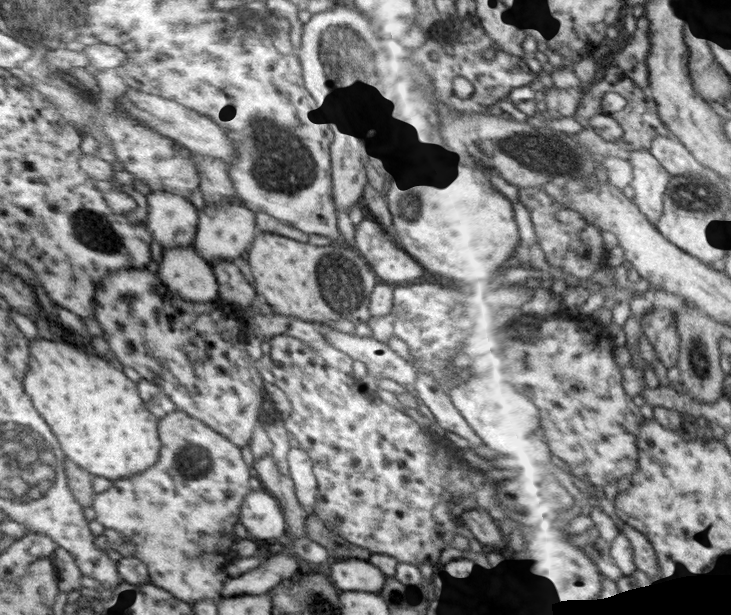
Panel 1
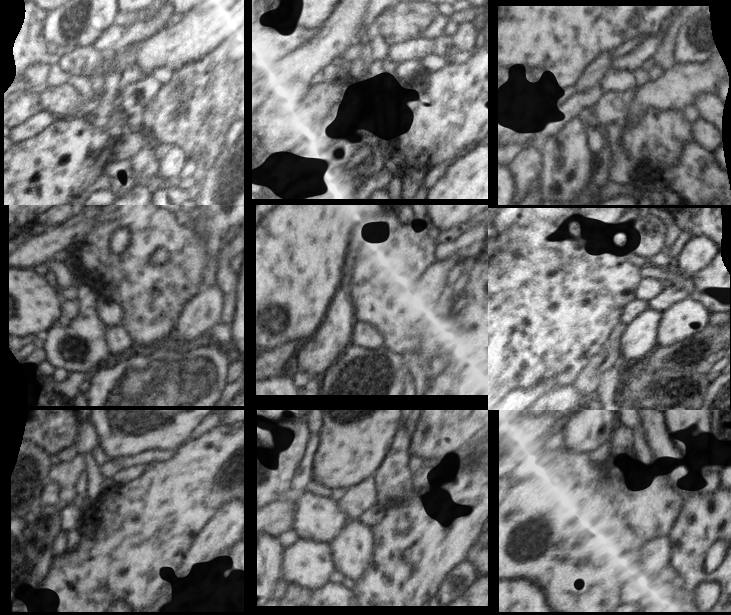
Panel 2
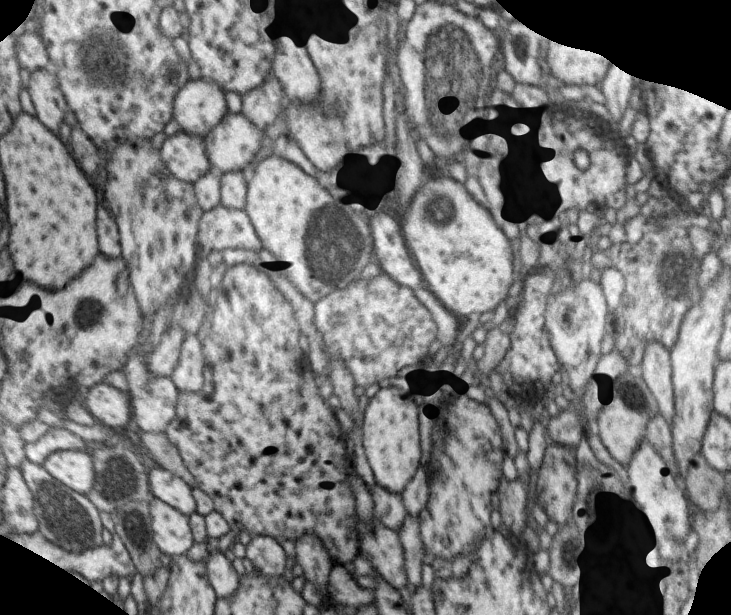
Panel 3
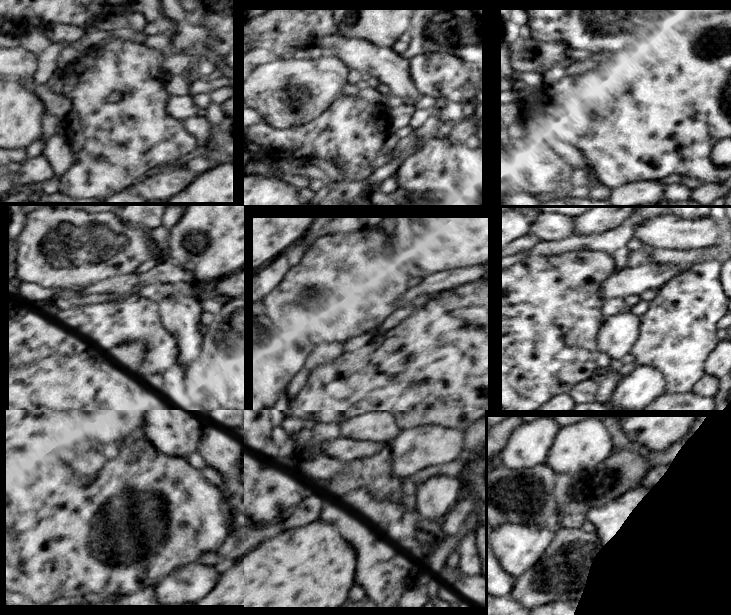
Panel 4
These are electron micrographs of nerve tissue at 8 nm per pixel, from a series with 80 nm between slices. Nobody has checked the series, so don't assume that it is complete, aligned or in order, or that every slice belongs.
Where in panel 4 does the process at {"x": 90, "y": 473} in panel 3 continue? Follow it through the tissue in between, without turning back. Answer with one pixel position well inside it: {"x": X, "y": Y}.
{"x": 517, "y": 545}

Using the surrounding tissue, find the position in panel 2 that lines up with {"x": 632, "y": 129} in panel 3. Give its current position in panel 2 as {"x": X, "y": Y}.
{"x": 57, "y": 220}

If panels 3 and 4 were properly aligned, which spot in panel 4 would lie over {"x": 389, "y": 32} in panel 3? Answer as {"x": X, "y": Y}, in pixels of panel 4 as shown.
{"x": 53, "y": 301}

